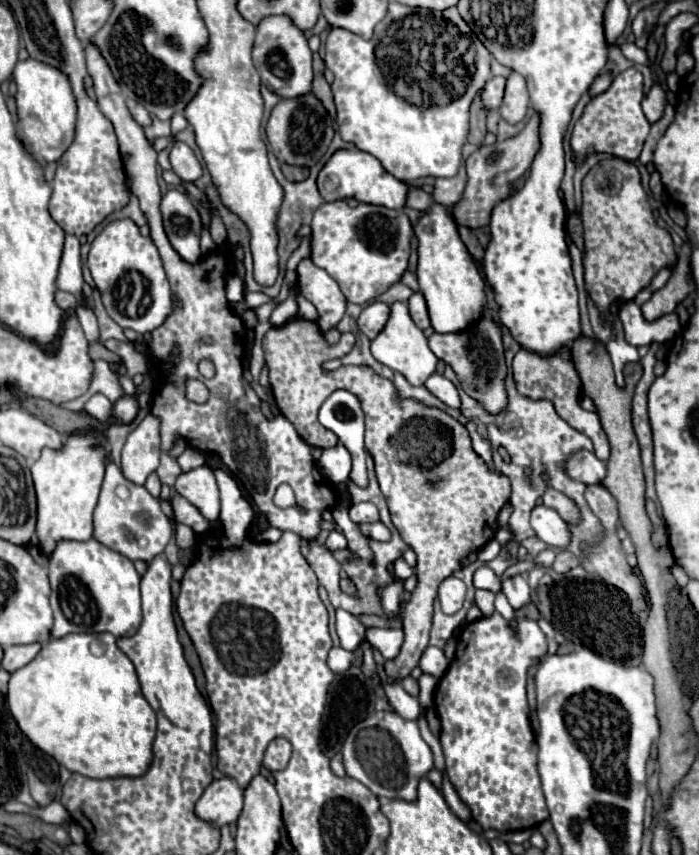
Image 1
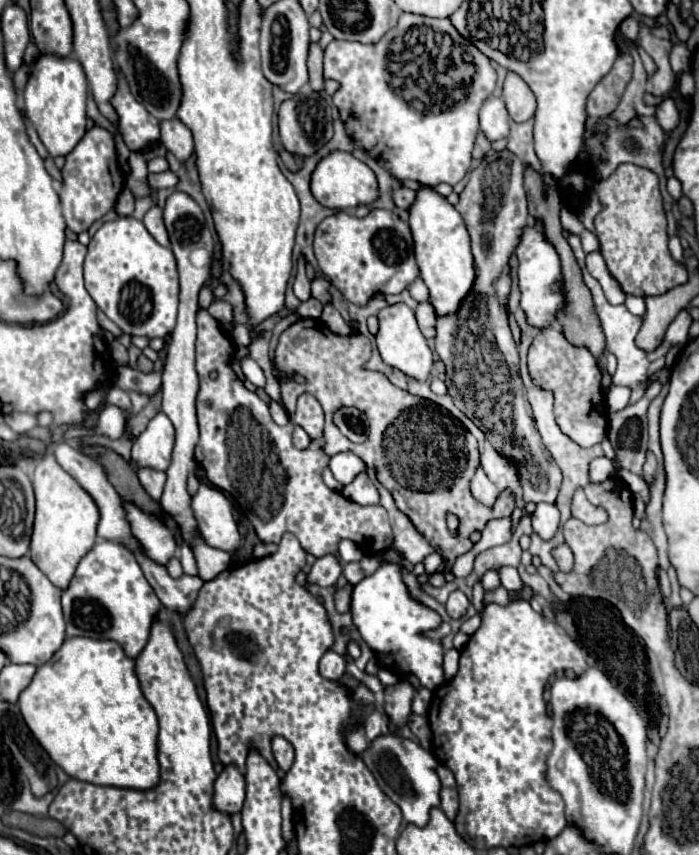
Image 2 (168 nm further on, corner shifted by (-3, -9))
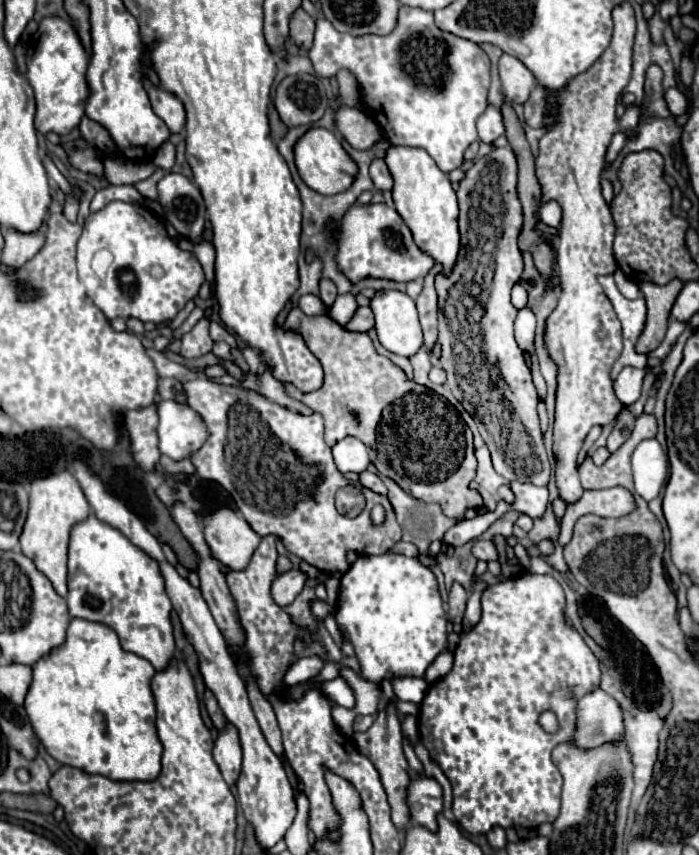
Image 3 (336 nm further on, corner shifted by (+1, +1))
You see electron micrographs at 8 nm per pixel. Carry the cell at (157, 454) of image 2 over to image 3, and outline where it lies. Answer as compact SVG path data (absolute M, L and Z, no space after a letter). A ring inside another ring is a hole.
M160 401L160 453L174 461L192 457L208 439L208 429L202 417L188 405L178 401Z

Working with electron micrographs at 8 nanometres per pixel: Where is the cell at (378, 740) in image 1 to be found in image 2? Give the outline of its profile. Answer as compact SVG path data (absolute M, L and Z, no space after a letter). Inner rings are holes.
M386 733L370 741L368 749L360 755L364 765L374 773L378 787L400 807L404 821L424 827L430 819L430 809L440 805L440 779L436 775L436 757L422 749L416 741L404 739L396 733Z

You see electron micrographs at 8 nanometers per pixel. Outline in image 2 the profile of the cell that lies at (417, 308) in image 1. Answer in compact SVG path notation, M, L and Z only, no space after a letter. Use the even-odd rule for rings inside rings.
M428 301L418 303L416 319L418 319L418 327L420 327L422 335L426 339L432 339L436 335L436 313L434 313L434 307Z

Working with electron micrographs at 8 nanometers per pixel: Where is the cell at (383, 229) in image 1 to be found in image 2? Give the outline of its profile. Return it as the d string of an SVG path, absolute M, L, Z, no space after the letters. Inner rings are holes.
M372 209L362 219L358 219L356 215L350 215L346 211L338 211L338 213L326 217L316 229L314 255L316 255L318 267L322 269L322 273L354 305L366 305L378 293L382 293L382 295L400 293L420 275L416 261L414 261L410 225L406 221L402 221L394 211L386 211L386 209Z

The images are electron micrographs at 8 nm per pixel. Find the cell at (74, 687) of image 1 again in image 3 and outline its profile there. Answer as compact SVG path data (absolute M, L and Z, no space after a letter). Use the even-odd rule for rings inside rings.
M72 619L66 643L44 655L34 667L34 679L24 707L34 733L56 761L98 773L114 781L154 781L160 775L162 743L156 733L156 707L150 681L156 673L152 663L120 647L114 629L104 623Z

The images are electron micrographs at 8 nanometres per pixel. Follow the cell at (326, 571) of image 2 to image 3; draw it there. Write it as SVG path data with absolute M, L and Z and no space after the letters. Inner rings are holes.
M290 569L288 573L278 575L272 581L272 589L270 589L274 603L280 607L290 605L296 599L296 595L302 591L304 583L306 583L306 575L298 569Z

